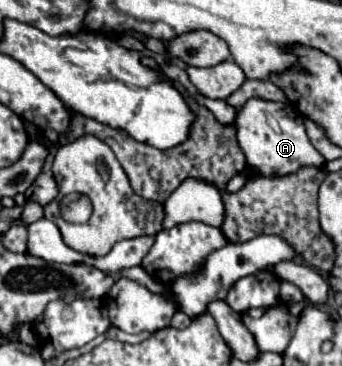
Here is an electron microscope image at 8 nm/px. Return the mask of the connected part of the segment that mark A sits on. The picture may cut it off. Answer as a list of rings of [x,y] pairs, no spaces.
[[[249,99],[235,117],[235,129],[239,147],[243,149],[247,163],[265,177],[289,175],[303,165],[315,165],[315,167],[325,165],[325,157],[311,145],[305,133],[303,115],[293,105],[265,99]]]

